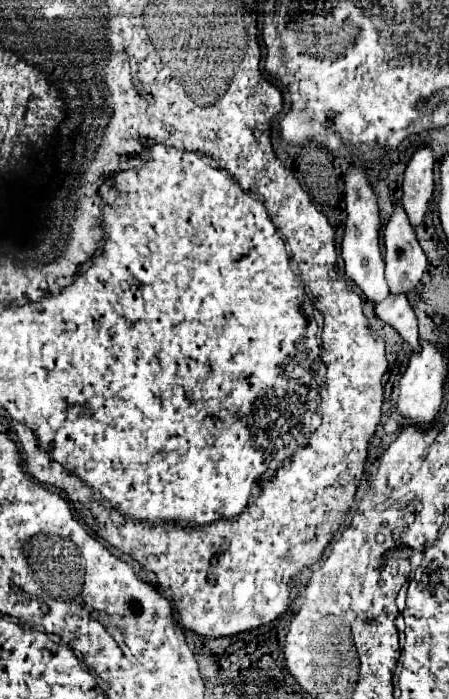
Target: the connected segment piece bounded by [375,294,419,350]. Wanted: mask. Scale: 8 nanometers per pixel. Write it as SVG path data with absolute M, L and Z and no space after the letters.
M389 294L385 300L375 304L375 314L391 324L403 340L411 344L413 350L419 350L419 336L417 336L417 318L415 312L407 300L407 296L395 296Z

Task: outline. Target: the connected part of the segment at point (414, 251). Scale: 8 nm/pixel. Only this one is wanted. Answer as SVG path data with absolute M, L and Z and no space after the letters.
M397 202L397 206L395 206L387 226L385 226L383 242L385 242L385 278L389 282L389 288L395 294L399 294L399 292L407 294L409 290L413 290L419 284L419 280L425 272L425 266L427 266L427 258L425 258L425 254L415 238L415 230L413 230L401 202Z

